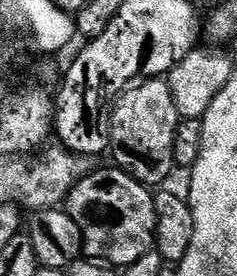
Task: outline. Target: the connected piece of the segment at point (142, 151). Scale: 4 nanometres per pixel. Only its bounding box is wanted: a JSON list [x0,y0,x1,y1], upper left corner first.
[109,77,181,187]

